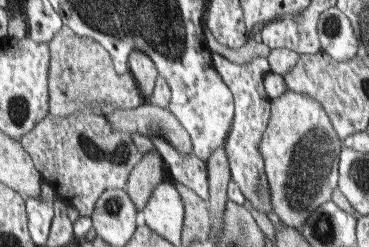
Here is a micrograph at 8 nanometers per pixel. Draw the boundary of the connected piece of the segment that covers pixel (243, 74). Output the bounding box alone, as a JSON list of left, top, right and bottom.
[211,52,273,214]

